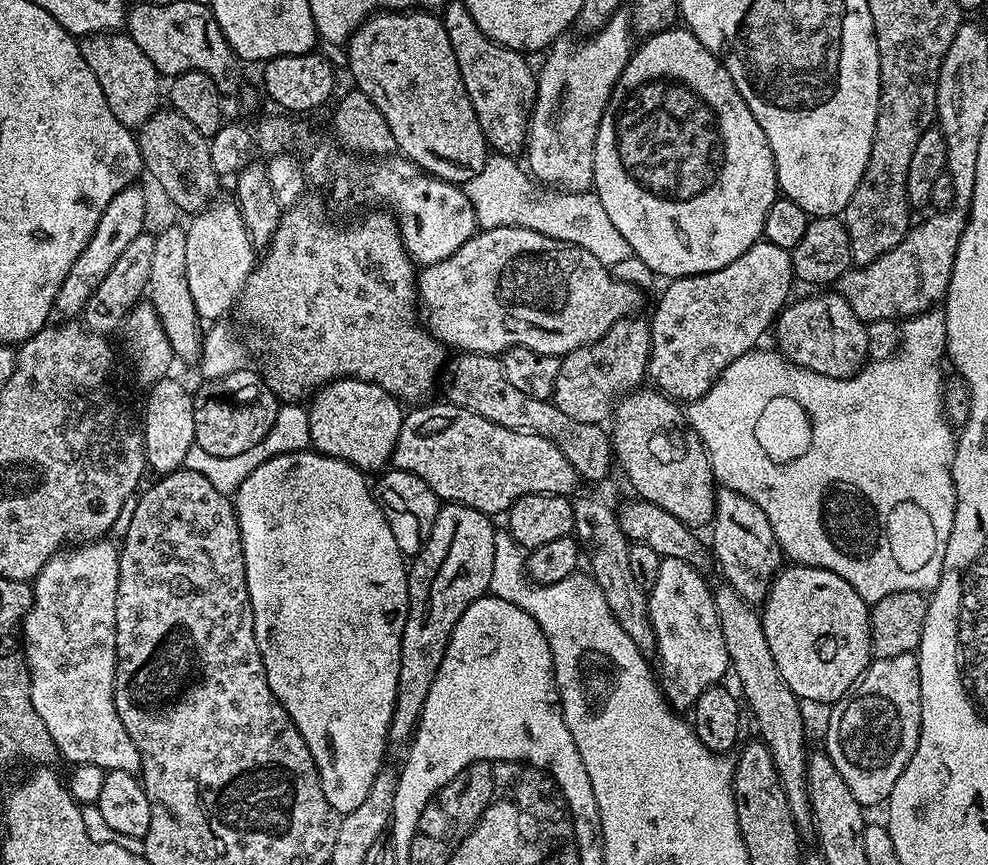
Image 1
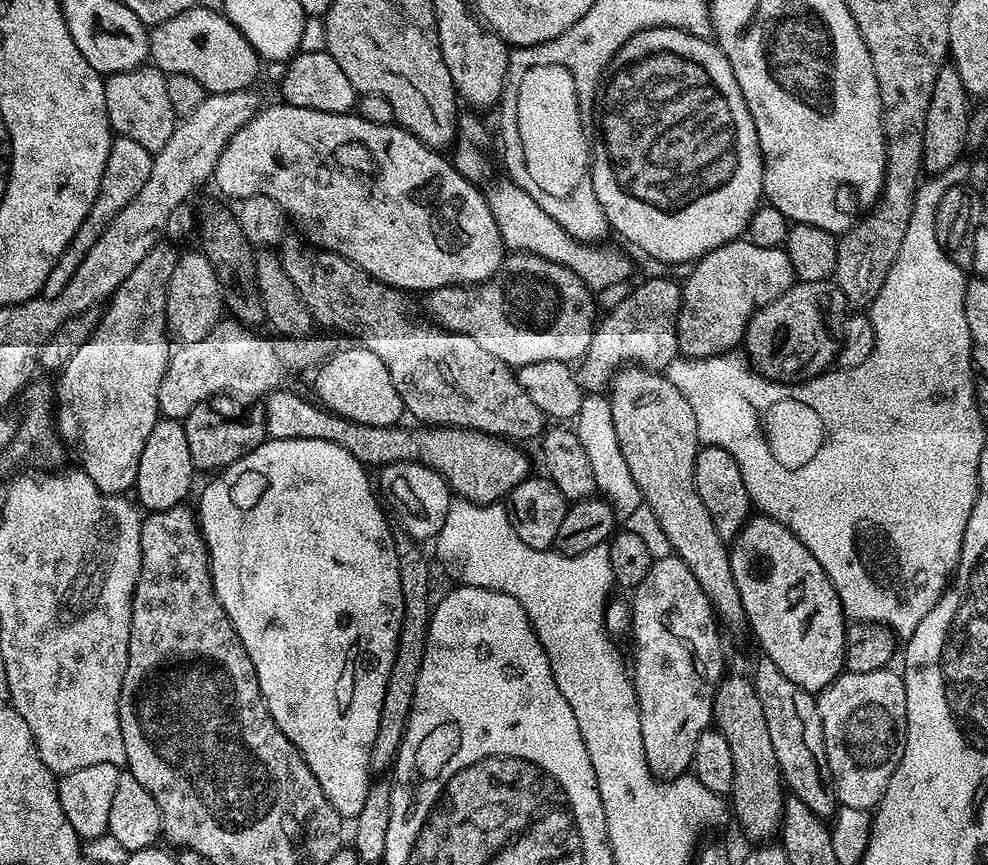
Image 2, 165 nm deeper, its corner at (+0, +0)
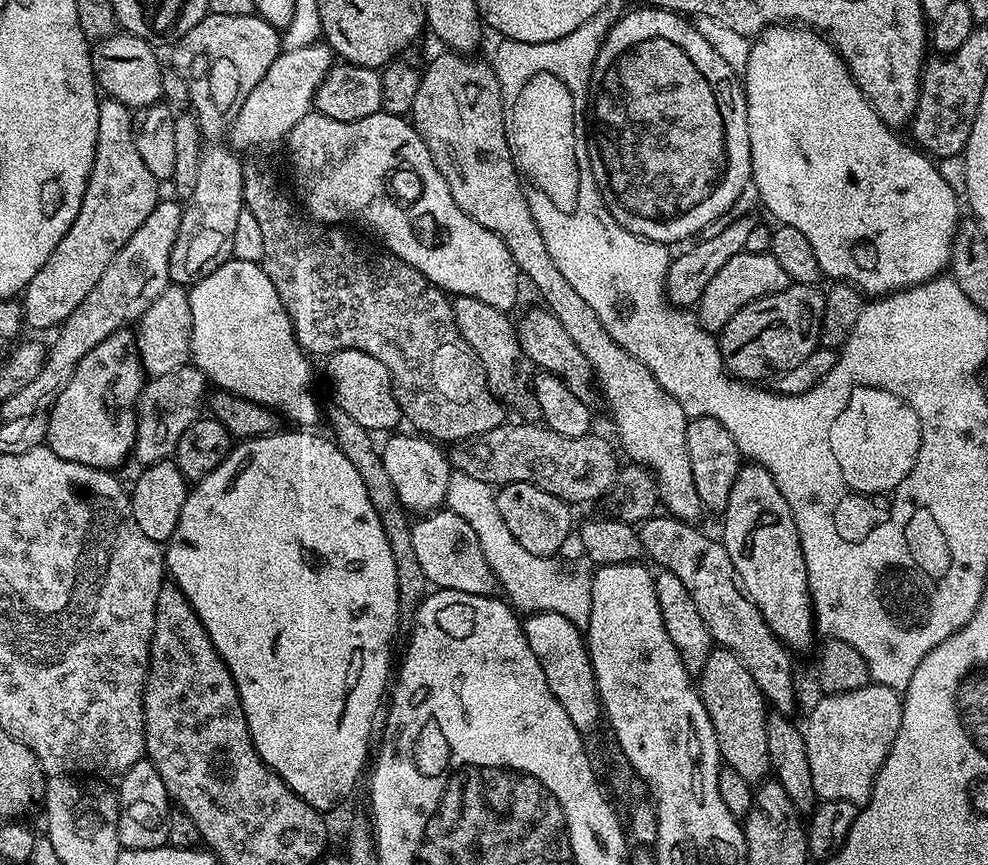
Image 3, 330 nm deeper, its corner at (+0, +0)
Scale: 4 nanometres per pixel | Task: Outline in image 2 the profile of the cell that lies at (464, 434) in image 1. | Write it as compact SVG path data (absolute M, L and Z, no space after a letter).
M277 390L269 392L263 397L264 421L268 436L273 440L321 440L322 442L334 442L342 446L356 459L359 464L372 470L379 470L385 464L397 464L403 460L410 460L417 464L425 464L427 468L433 468L437 474L444 477L449 489L459 499L469 500L475 504L494 504L503 501L508 493L514 490L522 481L530 475L528 469L528 456L523 452L519 443L506 440L498 436L491 436L485 432L475 432L472 428L446 428L441 426L412 426L416 428L404 428L405 426L366 426L354 424L352 421L335 416L327 408L319 406L311 399L299 396L296 392L284 392Z

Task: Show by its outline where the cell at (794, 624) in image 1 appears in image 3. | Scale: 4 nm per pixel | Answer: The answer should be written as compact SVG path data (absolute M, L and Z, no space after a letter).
M751 462L741 467L722 519L722 543L726 554L730 554L730 562L734 562L734 570L738 570L744 591L754 606L758 606L762 618L766 618L772 633L789 649L810 647L814 637L814 613L806 558L802 558L802 546L790 514L790 502L782 498L782 490L778 490L770 470Z

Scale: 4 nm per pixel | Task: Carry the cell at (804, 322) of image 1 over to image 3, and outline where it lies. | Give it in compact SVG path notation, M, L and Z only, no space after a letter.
M789 283L781 292L742 306L742 310L738 310L738 314L734 314L734 318L730 318L730 322L726 322L724 329L718 333L720 353L729 372L737 380L764 382L767 376L775 377L806 362L806 358L821 347L825 293L820 290L811 284Z

